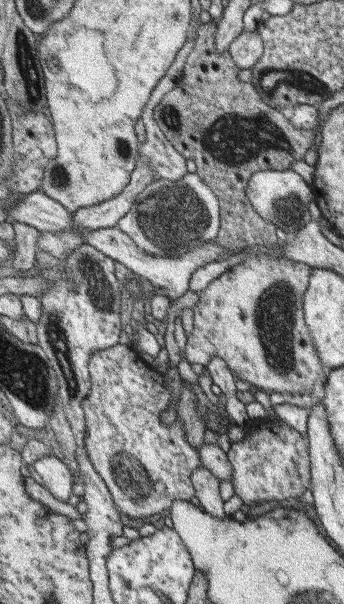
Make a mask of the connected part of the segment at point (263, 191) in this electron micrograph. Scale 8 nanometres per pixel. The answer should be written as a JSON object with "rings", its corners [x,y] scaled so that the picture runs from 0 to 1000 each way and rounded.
{"rings":[[[840,280],[759,281],[730,290],[709,321],[730,343],[765,364],[782,364],[799,376],[820,379],[834,389],[846,389],[881,371],[904,368],[904,358],[892,349],[892,336],[913,329],[904,308],[863,286]]]}

